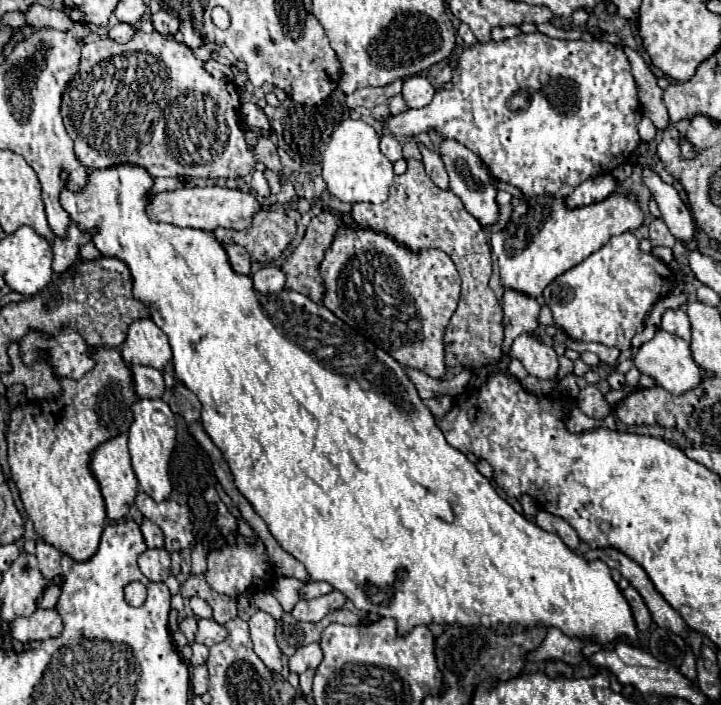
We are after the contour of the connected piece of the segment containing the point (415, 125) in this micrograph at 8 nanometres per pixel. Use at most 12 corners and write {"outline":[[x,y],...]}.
{"outline":[[475,44],[453,88],[383,118],[435,130],[525,196],[639,146],[623,50]]}

